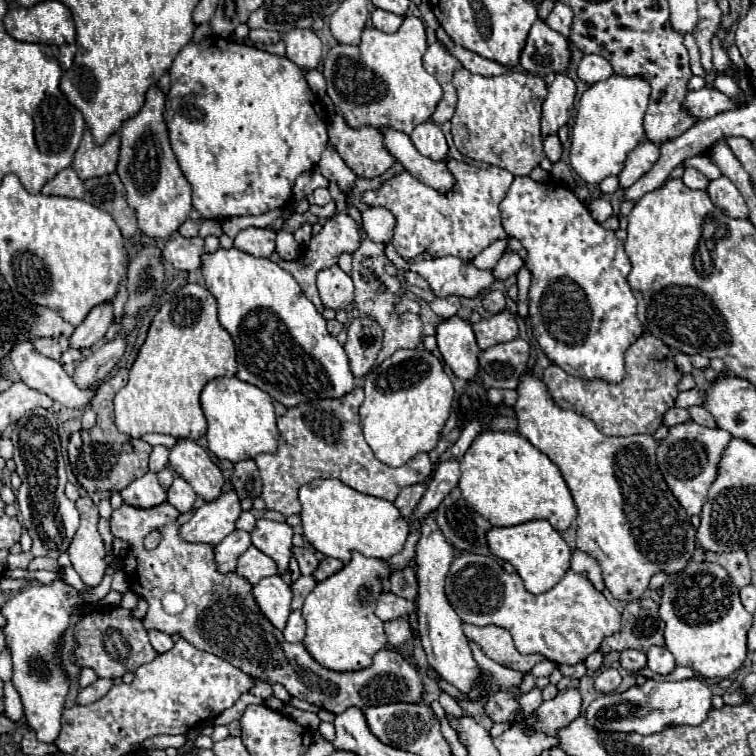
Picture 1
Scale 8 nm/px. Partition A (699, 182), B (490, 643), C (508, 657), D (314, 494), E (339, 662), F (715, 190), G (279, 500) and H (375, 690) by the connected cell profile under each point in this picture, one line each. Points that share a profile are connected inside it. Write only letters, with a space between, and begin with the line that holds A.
A
B C
D
E
F
G
H

